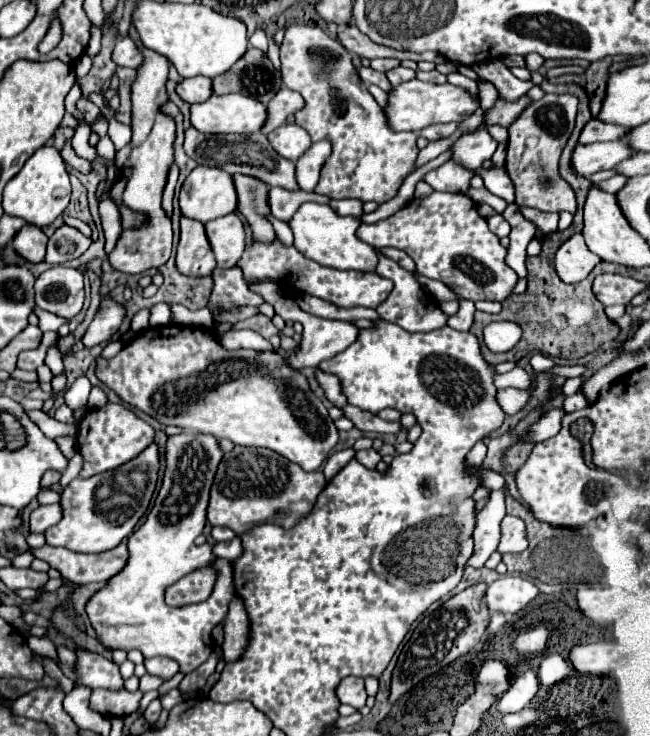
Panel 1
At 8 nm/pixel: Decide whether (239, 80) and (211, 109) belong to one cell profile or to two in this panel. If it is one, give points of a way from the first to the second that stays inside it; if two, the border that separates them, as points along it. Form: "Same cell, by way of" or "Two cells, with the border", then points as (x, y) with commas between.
Two cells, with the border (213, 95), (226, 95), (233, 93), (241, 94), (244, 96), (248, 95), (249, 97), (252, 97), (254, 100), (259, 100), (262, 104), (265, 105)

